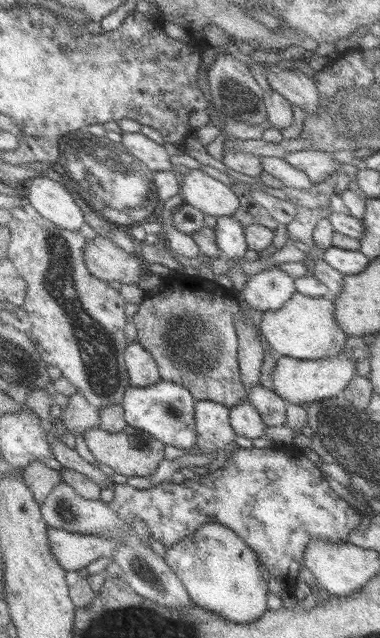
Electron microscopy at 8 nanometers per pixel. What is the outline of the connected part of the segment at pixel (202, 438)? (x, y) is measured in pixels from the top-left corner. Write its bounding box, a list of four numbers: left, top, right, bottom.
[195,399,237,455]

